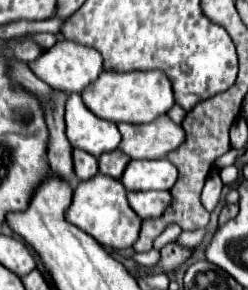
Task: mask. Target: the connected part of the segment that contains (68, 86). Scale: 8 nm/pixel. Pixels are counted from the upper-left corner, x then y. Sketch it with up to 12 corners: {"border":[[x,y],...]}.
{"border":[[64,39],[30,69],[58,91],[82,93],[102,55]]}

